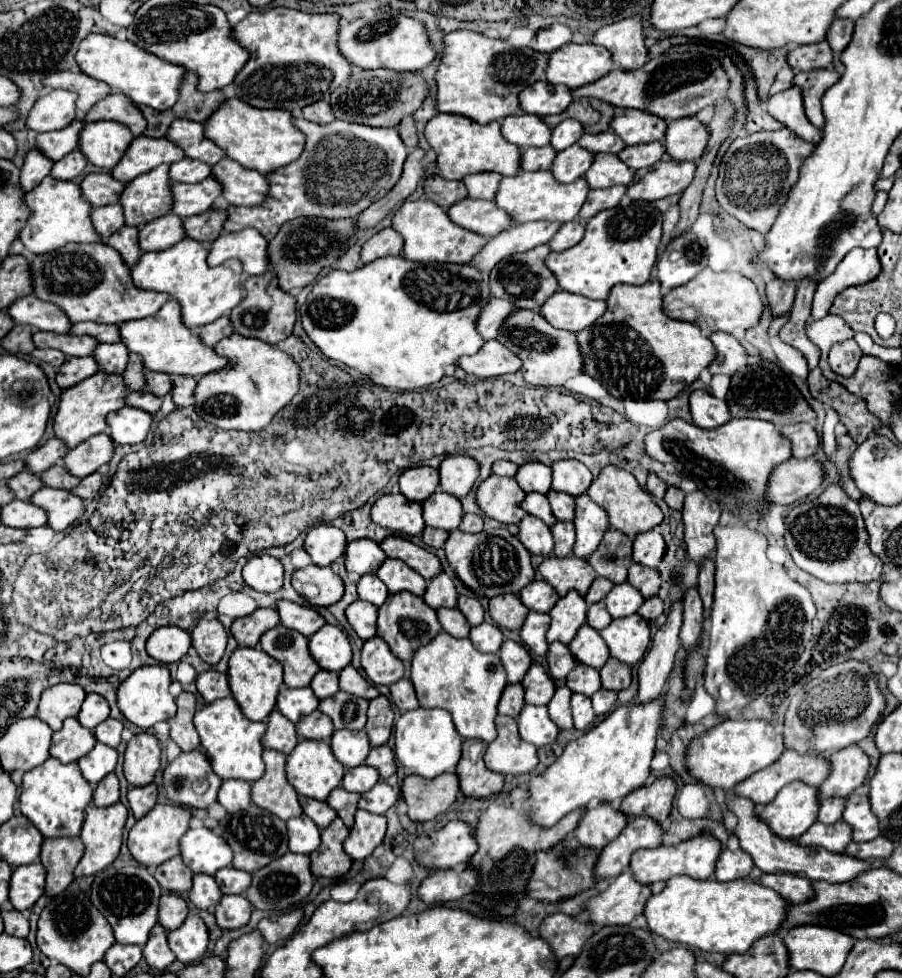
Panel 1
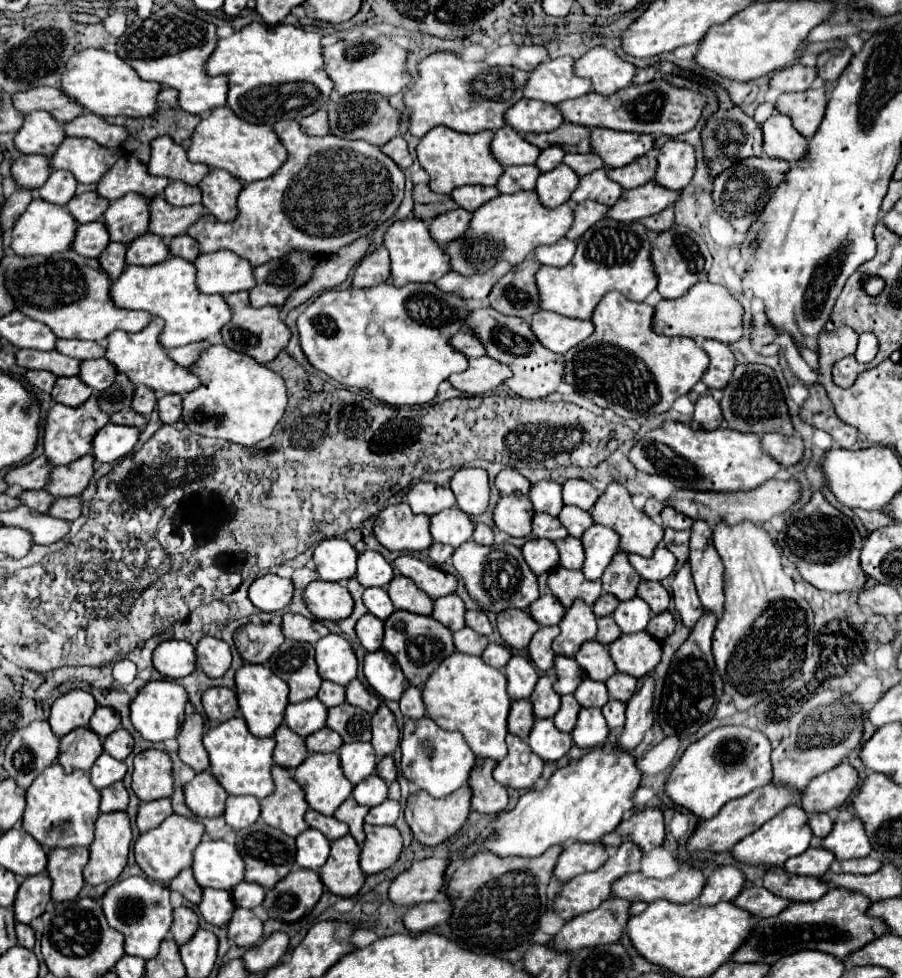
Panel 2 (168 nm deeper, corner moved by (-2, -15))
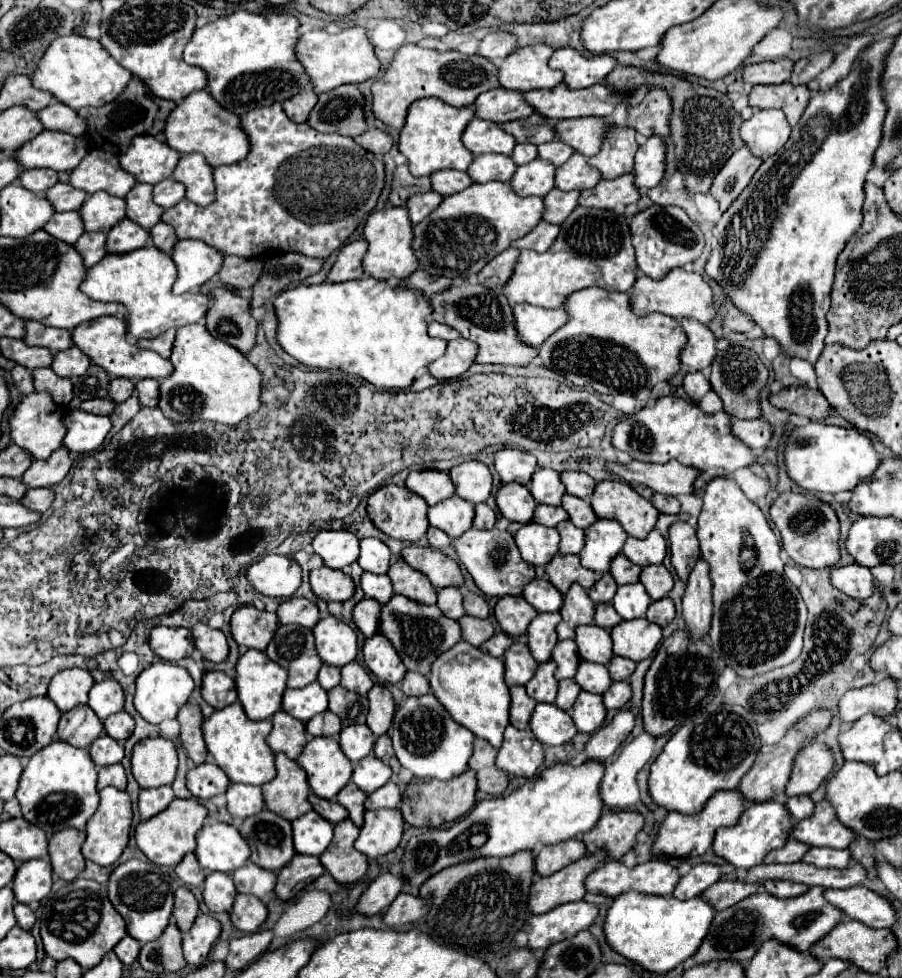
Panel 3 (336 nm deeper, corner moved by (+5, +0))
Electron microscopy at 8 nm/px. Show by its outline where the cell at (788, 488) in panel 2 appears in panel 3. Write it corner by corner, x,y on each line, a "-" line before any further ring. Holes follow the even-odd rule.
630,461
626,465
606,463
606,467
626,483
642,483
664,495
692,495
694,479
698,475
696,469
684,467
678,461
670,461
666,465
642,461

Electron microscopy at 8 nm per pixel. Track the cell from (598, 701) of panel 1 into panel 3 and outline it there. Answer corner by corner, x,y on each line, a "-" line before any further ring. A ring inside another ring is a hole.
616,681
610,685
610,689
602,697
608,709
622,709
632,697
632,687
628,681

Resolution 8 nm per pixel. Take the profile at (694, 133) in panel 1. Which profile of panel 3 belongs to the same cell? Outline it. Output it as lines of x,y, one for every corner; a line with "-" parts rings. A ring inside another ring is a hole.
650,137
640,145
634,159
634,185
642,189
656,187
664,177
664,143
660,137

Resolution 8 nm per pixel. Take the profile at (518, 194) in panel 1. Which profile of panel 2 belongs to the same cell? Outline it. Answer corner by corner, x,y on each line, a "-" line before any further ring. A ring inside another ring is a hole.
535,190
517,192
517,194
499,194
481,208
473,212
471,228
459,240
445,244
445,250
451,256
451,270
471,276
477,272
489,270
497,260
509,260
511,264
521,264
537,246
553,244
567,234
567,228
573,224
573,208
569,202
547,208
539,204

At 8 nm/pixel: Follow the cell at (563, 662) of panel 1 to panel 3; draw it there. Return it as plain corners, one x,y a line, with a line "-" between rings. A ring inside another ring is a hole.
572,639
566,641
558,641
558,645
552,651
552,659
556,661
558,669
556,669
556,679
572,679
576,675
576,669
580,665
580,655
576,649
576,643

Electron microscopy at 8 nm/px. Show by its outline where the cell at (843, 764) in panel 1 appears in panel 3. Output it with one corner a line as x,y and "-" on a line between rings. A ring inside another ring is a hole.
808,743
800,753
796,753
790,781
786,785
786,795
808,795
818,789
818,785
828,777
834,767
834,757
822,743

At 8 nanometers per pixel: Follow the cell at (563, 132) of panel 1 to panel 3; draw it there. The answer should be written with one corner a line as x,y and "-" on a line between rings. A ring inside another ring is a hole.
520,143
520,145
514,147
510,157
512,157
512,161
516,165
526,165
528,161
536,159
536,145
524,145
524,143

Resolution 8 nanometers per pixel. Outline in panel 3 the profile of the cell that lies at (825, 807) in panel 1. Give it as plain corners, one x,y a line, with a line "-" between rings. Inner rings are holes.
800,795
800,797
790,797
788,801
786,801
786,809
788,809
788,813
794,817
794,819
802,819
802,817
808,817
810,813
812,813
812,807
814,807
814,803
812,803
812,799
808,797
808,795

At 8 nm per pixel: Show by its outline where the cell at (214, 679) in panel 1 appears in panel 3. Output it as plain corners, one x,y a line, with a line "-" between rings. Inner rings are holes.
210,671
202,679
202,697
214,709
226,707
238,699
234,679
222,671

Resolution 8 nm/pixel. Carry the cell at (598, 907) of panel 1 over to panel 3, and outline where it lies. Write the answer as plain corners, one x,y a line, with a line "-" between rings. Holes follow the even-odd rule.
586,901
564,903
550,913
530,917
528,925
528,949
544,951
550,945
574,937
576,933
588,929
598,915
598,907

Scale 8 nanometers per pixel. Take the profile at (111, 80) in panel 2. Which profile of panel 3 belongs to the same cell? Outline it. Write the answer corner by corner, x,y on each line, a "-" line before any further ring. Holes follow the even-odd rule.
64,35
52,41
46,49
44,57
38,61
38,67
32,73
32,85
36,89
44,89
52,93
60,103
78,111
82,107
100,107
114,101
128,81
132,73
118,65
96,39
88,39
82,35

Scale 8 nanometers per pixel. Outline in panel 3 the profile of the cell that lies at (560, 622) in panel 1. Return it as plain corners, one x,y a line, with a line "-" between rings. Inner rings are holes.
572,585
560,609
562,623
556,629
558,639
574,639
574,629
578,625
588,625
594,621
594,609
596,609
596,603
590,601
588,593
580,585

